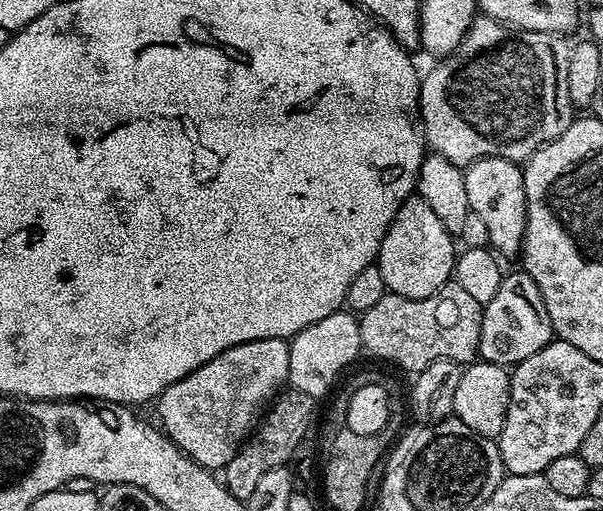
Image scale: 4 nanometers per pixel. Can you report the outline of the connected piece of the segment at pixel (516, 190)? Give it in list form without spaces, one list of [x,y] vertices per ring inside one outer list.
[[[481,158],[464,170],[470,210],[480,212],[488,228],[490,246],[503,259],[513,254],[514,257],[521,255],[526,235],[526,189],[522,172],[523,167],[519,163],[510,162],[507,158]]]

